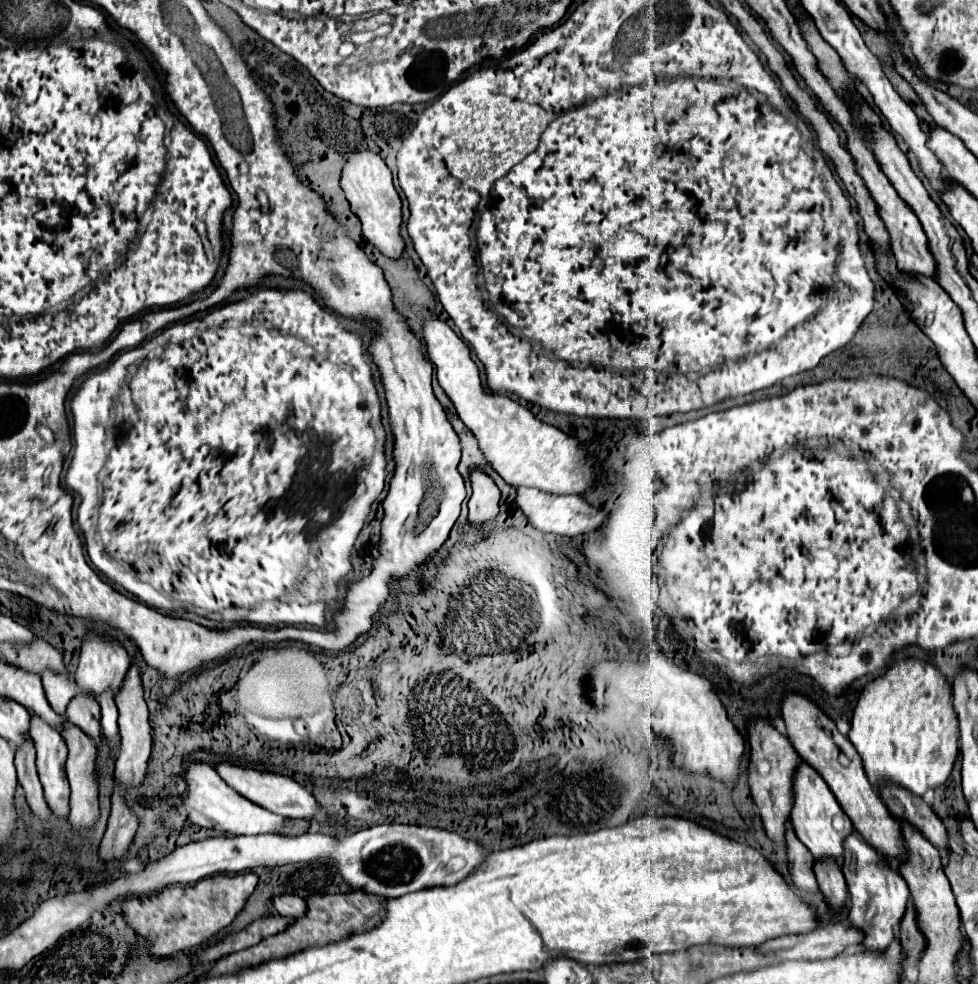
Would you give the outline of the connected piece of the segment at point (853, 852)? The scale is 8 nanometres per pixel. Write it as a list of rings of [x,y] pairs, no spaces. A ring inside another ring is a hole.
[[[859,832],[849,834],[843,840],[843,874],[847,880],[847,888],[851,892],[851,910],[849,922],[865,932],[865,946],[869,950],[885,950],[893,942],[893,926],[903,918],[909,888],[903,876],[891,868],[891,864],[867,844]]]

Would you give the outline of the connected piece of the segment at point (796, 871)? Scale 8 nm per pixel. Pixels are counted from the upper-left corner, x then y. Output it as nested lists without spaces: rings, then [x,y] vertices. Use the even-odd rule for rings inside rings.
[[[791,822],[785,824],[785,846],[789,856],[789,872],[797,888],[801,890],[817,890],[817,880],[813,874],[813,854],[801,844]]]

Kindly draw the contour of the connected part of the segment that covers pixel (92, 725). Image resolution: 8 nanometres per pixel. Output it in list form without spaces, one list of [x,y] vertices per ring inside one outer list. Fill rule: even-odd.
[[[79,692],[71,702],[69,708],[65,712],[65,718],[73,724],[77,724],[79,728],[83,728],[85,734],[89,734],[95,742],[99,742],[99,702],[91,696],[87,696],[87,692]]]

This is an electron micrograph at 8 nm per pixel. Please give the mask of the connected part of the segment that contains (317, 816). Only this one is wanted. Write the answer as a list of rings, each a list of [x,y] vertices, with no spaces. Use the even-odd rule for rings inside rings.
[[[217,762],[213,764],[217,774],[243,798],[251,800],[253,804],[275,812],[285,818],[309,818],[311,822],[321,822],[325,820],[325,812],[319,808],[317,800],[309,790],[305,790],[301,784],[297,784],[293,778],[283,776],[283,774],[273,774],[273,772],[261,772],[249,766],[237,766],[237,764],[227,764],[227,762]]]

